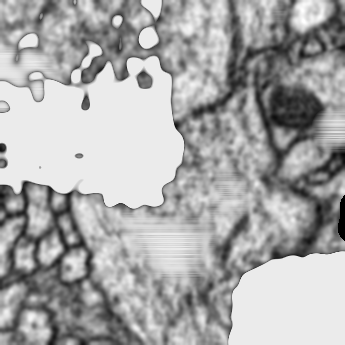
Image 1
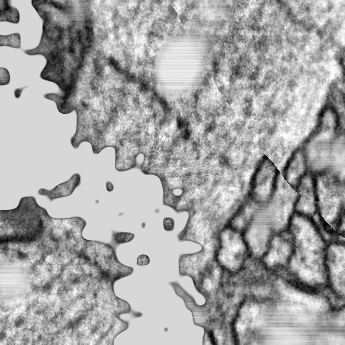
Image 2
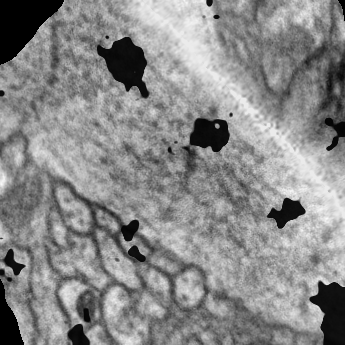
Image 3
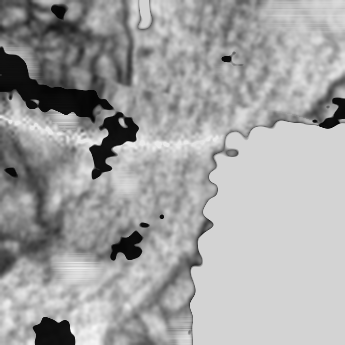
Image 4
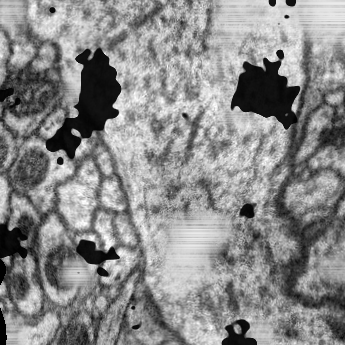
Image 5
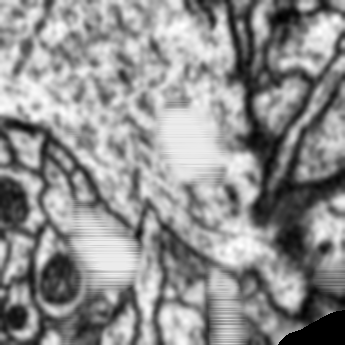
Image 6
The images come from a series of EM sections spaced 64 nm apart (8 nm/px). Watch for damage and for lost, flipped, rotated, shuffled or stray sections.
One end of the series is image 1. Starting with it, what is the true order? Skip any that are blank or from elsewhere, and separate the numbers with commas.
1, 2, 3, 4, 5, 6

